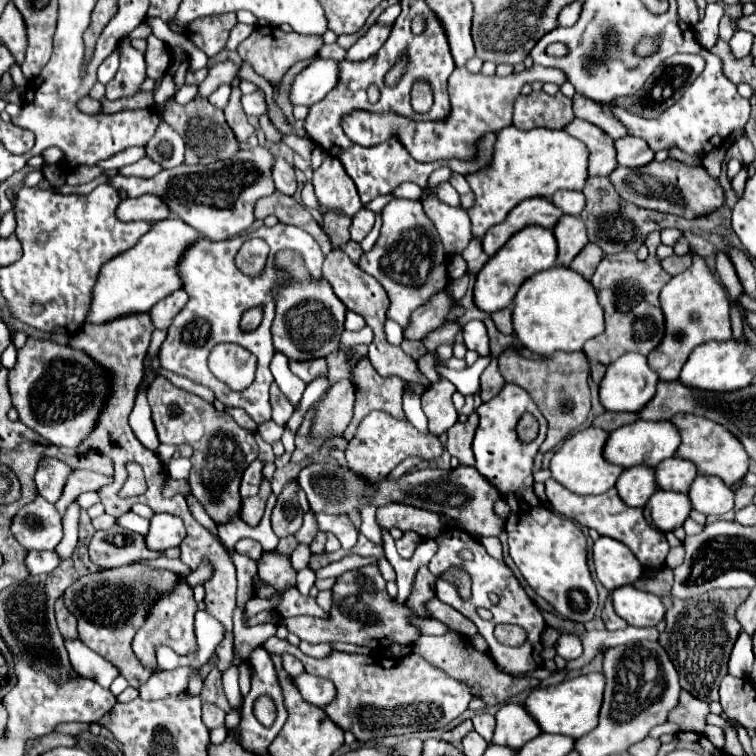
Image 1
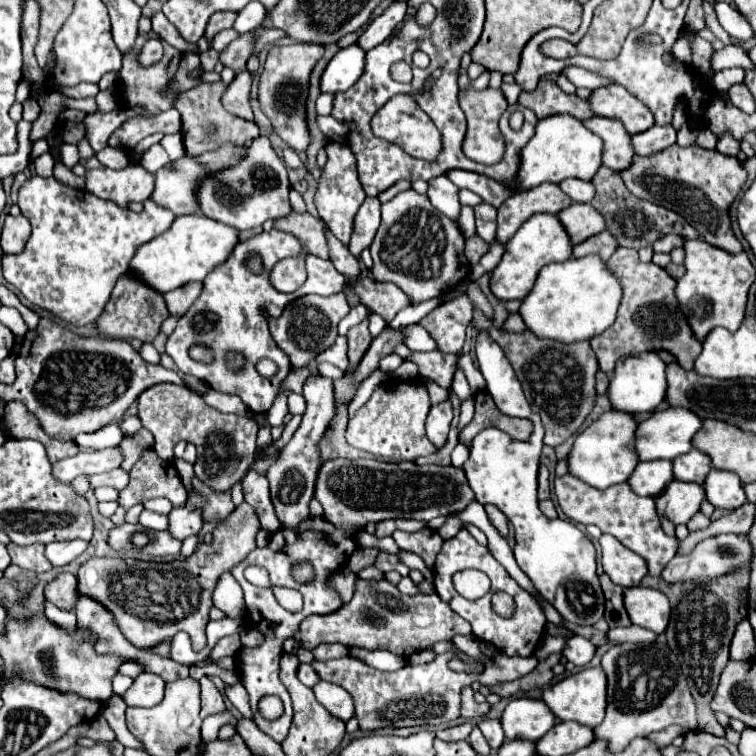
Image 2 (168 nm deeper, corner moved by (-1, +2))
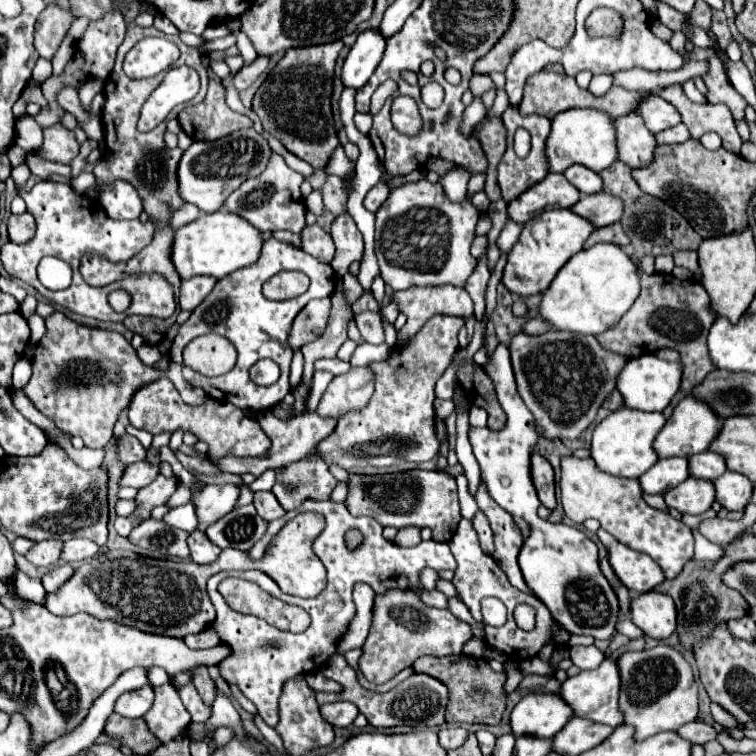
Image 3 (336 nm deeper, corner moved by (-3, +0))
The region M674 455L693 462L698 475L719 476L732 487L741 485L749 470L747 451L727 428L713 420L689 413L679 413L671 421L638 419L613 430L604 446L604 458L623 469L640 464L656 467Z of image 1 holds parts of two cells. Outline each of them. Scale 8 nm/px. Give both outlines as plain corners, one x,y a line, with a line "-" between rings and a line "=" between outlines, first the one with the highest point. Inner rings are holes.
679,413
670,422
677,426
682,440
676,456
693,462
698,475
719,476
725,484
732,487
741,485
749,470
749,457
741,442
727,428
713,420
689,413
=
638,419
610,433
609,439
607,439
604,446
604,458
613,464
622,466
623,469
640,464
656,467
663,460
676,455
681,441
679,430
672,422

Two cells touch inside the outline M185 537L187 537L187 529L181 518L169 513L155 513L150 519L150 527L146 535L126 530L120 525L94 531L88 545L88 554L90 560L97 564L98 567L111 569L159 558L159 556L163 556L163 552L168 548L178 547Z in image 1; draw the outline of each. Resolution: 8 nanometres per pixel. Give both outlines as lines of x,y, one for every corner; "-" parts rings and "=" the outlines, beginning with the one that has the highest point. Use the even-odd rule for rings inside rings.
155,513
150,519
145,541
149,549
164,552
168,548
178,547
185,537
187,529
181,518
169,513
=
120,525
94,531
88,545
88,554
93,563
105,569
163,556
163,552
153,551
147,547
145,535
126,530

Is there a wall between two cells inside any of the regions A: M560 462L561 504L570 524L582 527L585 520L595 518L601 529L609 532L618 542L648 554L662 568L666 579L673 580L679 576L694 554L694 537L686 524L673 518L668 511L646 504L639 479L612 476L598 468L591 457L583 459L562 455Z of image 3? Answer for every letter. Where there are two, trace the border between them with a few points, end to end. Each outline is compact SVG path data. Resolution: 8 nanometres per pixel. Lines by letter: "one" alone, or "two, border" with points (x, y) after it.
A: one

